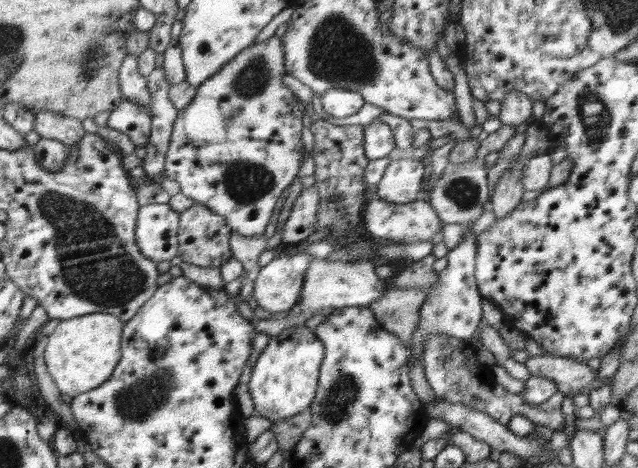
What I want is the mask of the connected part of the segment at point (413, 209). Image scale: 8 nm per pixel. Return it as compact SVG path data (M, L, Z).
M374 192L369 198L364 216L366 233L379 240L389 239L399 243L415 240L425 242L425 240L432 240L441 230L440 216L436 213L436 209L423 198L417 199L413 204L397 205L387 200L381 200Z

